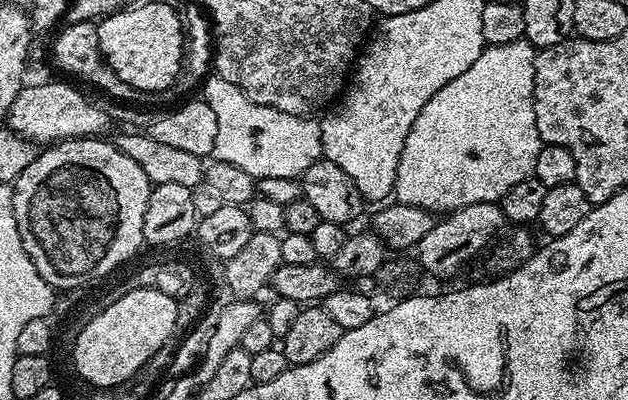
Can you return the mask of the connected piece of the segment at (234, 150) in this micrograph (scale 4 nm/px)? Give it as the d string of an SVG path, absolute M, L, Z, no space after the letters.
M216 76L204 79L203 100L211 104L219 133L215 135L215 148L212 157L218 162L236 164L253 178L267 176L287 176L300 179L305 167L305 120L297 122L299 116L255 104L231 80Z

